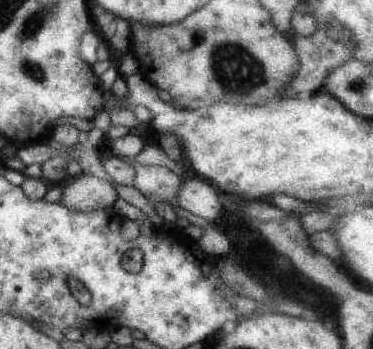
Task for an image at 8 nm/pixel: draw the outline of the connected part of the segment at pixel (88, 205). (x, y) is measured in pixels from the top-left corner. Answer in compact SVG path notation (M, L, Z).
M80 173L75 180L65 184L61 193L58 200L60 204L83 213L110 208L118 198L113 182L105 182L101 178L84 173Z

